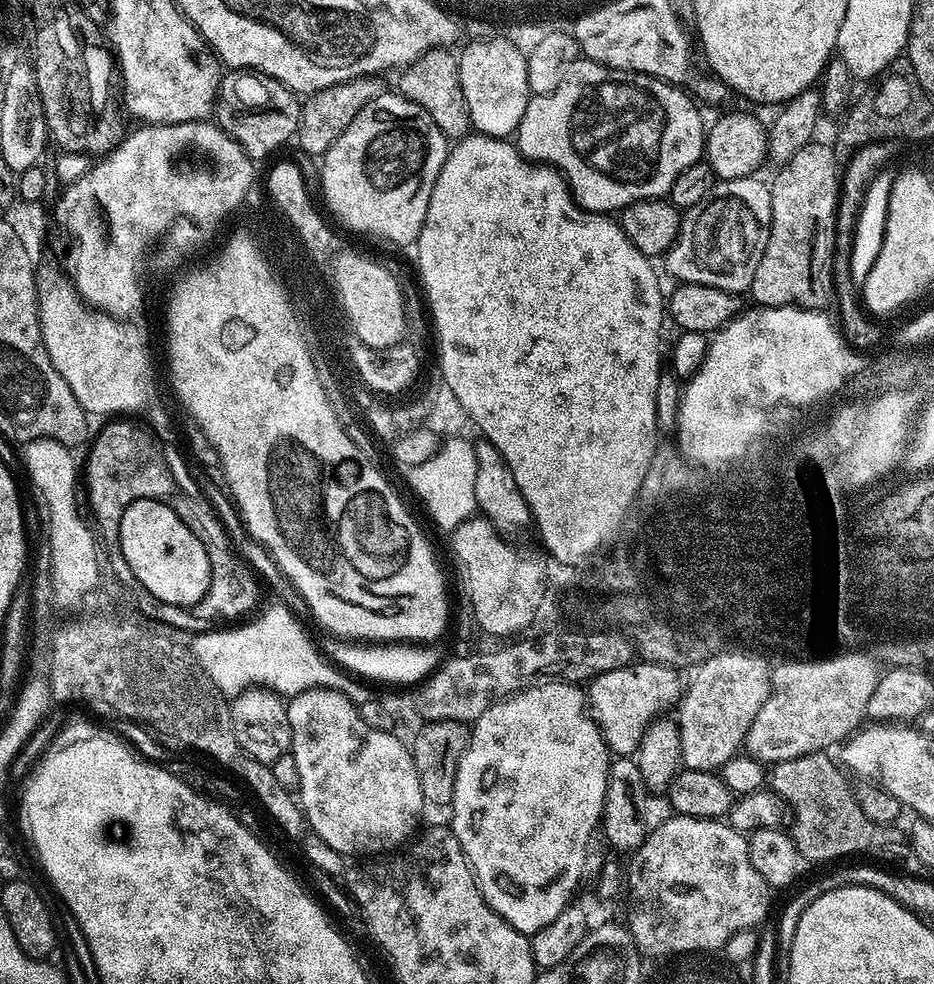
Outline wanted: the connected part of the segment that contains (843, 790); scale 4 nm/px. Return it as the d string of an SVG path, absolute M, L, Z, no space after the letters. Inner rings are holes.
M825 751L811 752L775 764L770 772L771 789L782 796L791 813L794 812L790 835L801 857L805 861L826 862L850 854L905 845L907 831L896 824L874 822L862 810L855 791L850 790L843 769L838 764L836 766L828 755Z

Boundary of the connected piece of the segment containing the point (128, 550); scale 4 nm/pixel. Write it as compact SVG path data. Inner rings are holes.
M139 500L124 511L120 523L120 545L132 576L138 578L154 598L175 605L177 609L188 610L208 593L210 558L203 542L162 501Z

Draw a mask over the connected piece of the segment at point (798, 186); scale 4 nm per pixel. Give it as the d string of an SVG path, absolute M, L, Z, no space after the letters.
M813 142L802 146L802 150L798 150L798 154L794 154L794 158L790 158L777 172L780 173L776 181L770 184L772 229L766 242L766 254L762 254L762 262L758 262L758 270L754 274L750 296L756 299L753 301L757 305L766 308L823 304L828 297L828 289L834 286L833 249L836 246L836 208L841 187L841 173L832 153L832 144Z

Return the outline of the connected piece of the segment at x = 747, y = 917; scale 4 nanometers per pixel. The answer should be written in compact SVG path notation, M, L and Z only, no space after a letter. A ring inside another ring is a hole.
M669 815L669 820L664 820L656 829L649 831L644 837L642 846L638 851L631 853L630 860L632 865L628 868L628 886L626 892L634 896L634 924L636 940L643 945L643 948L652 952L666 952L669 949L703 947L707 943L716 944L719 938L723 939L727 936L727 932L746 931L755 929L757 926L763 925L769 918L768 916L768 895L770 889L768 883L762 878L762 874L758 874L758 870L754 870L753 864L750 863L750 854L748 853L748 842L745 833L736 832L732 825L719 820L703 820L702 818L694 818L693 816Z

